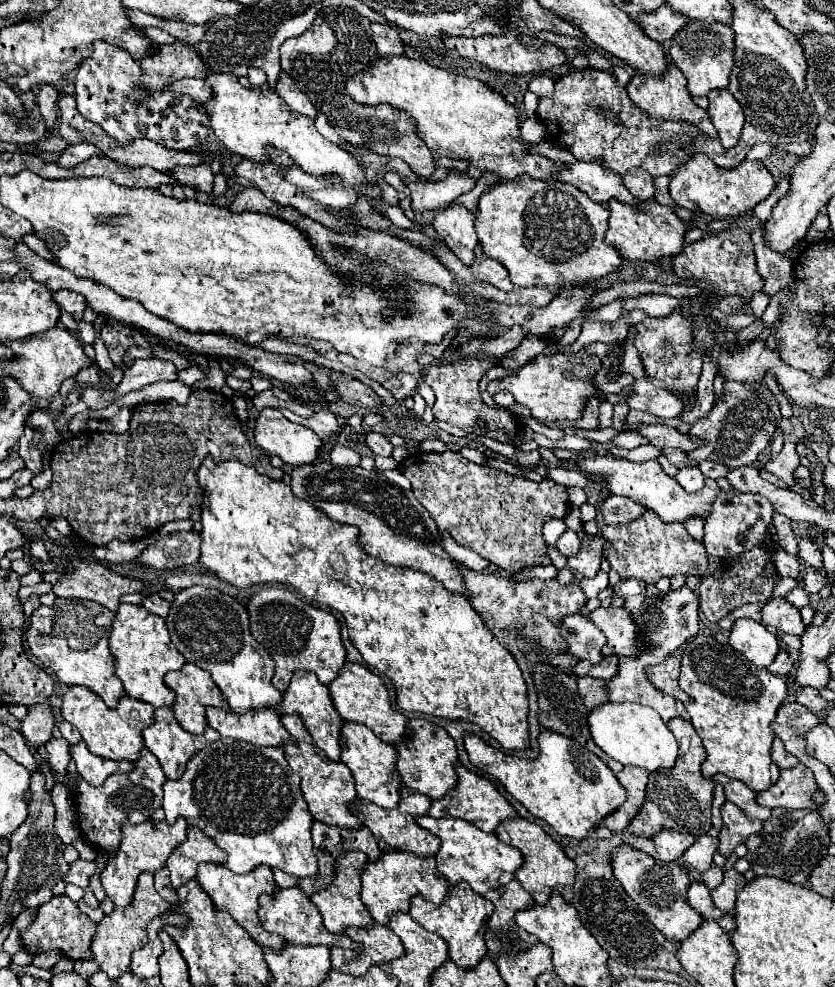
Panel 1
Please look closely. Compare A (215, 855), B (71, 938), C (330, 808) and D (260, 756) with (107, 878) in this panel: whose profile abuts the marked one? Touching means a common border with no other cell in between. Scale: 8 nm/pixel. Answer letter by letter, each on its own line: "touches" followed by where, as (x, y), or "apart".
A: touches (177, 845)
B: apart
C: apart
D: touches (176, 820)

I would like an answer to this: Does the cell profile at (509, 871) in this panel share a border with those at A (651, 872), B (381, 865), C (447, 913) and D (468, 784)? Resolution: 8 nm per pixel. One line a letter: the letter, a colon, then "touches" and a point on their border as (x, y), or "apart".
A: apart
B: touches (441, 873)
C: touches (470, 887)
D: touches (463, 819)

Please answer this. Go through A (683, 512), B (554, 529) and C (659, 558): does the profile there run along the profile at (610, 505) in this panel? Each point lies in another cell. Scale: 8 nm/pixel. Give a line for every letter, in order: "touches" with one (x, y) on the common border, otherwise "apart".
A: touches (629, 498)
B: apart
C: touches (628, 522)

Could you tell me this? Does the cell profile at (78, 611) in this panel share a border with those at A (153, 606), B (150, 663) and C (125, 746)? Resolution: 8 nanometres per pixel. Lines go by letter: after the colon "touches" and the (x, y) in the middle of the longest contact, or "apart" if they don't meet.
A: apart
B: touches (113, 656)
C: touches (99, 695)

